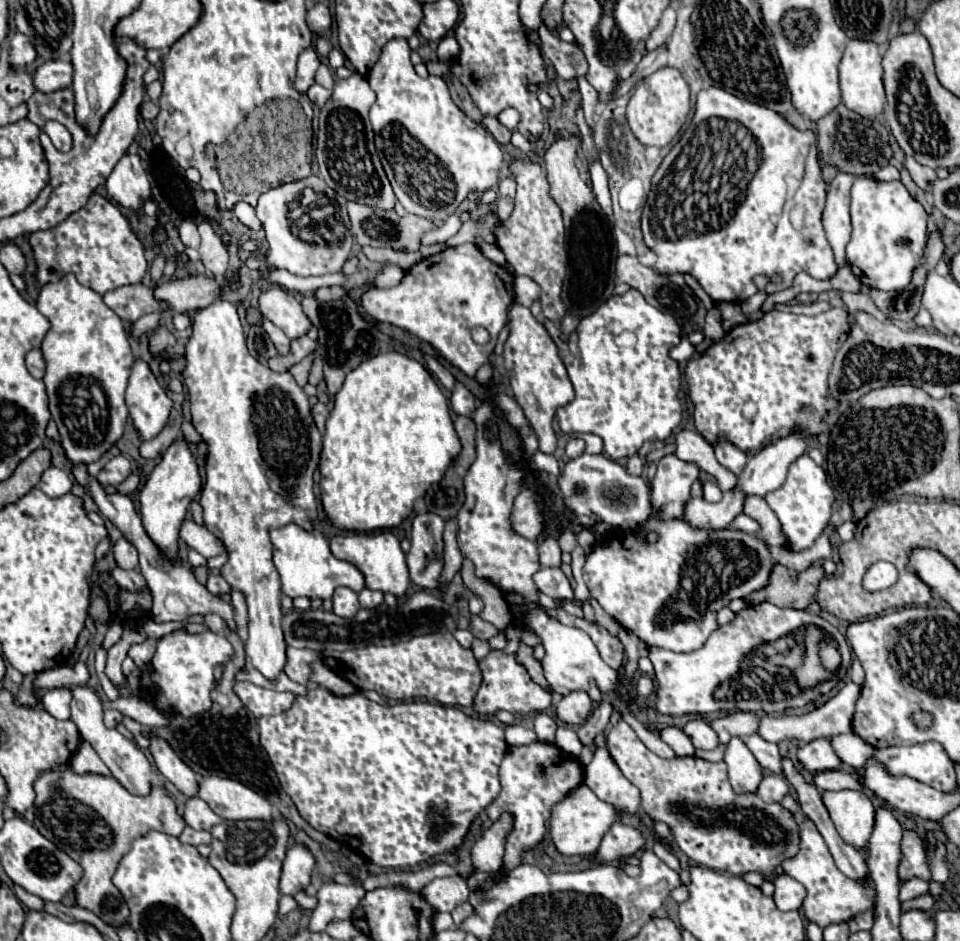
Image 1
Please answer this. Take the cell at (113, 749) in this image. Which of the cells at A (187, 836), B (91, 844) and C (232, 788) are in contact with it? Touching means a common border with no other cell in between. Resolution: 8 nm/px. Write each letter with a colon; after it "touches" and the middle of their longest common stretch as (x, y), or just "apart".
A: apart
B: touches (128, 790)
C: apart

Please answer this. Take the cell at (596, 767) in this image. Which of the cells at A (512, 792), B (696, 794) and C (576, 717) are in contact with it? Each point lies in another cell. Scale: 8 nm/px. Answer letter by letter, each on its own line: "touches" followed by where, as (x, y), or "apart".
A: touches (584, 773)
B: touches (625, 776)
C: apart

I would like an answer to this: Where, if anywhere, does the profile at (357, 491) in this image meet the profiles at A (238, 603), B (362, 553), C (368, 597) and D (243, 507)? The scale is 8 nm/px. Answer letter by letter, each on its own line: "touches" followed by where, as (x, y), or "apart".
A: apart
B: touches (369, 531)
C: apart
D: touches (319, 455)

